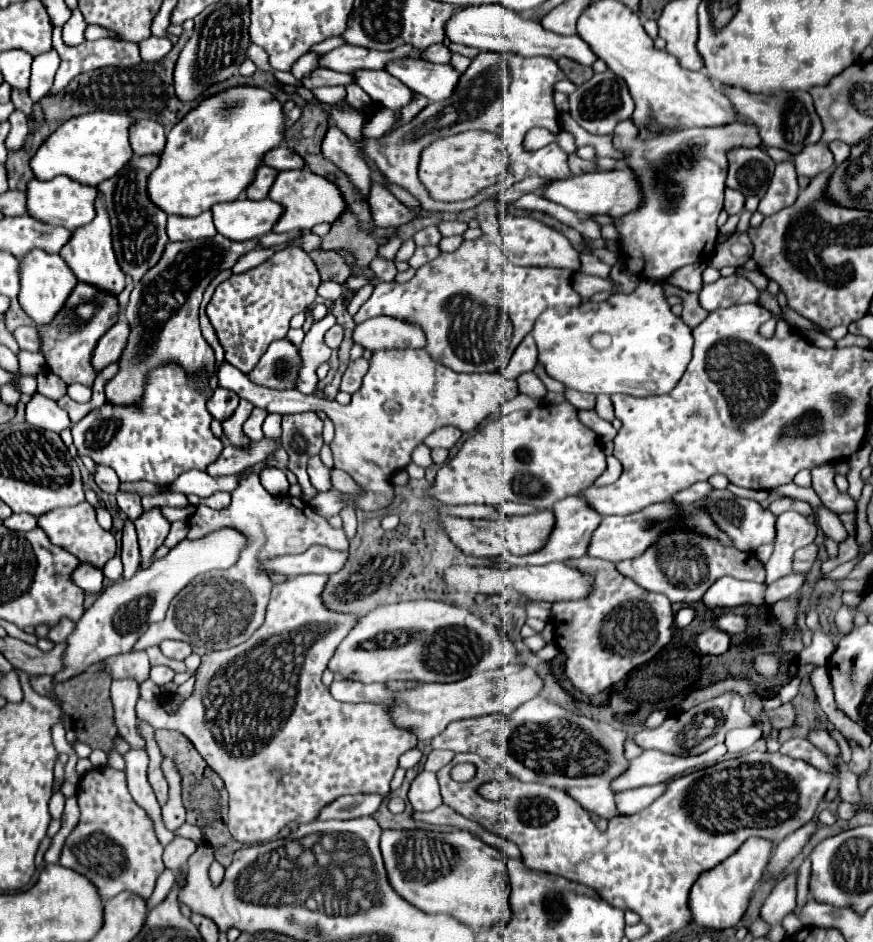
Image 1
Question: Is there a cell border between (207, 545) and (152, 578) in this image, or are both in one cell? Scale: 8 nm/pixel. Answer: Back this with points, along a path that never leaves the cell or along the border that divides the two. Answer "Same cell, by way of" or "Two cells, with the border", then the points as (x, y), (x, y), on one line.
Same cell, by way of (181, 569)

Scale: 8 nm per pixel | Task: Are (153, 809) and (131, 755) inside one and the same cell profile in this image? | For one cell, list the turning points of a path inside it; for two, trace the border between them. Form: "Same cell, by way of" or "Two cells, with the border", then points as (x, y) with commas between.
Same cell, by way of (150, 805), (137, 779)

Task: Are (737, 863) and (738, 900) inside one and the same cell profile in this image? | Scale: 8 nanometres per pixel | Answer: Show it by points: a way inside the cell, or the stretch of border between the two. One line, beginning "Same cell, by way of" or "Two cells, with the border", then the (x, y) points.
Same cell, by way of (736, 882)

